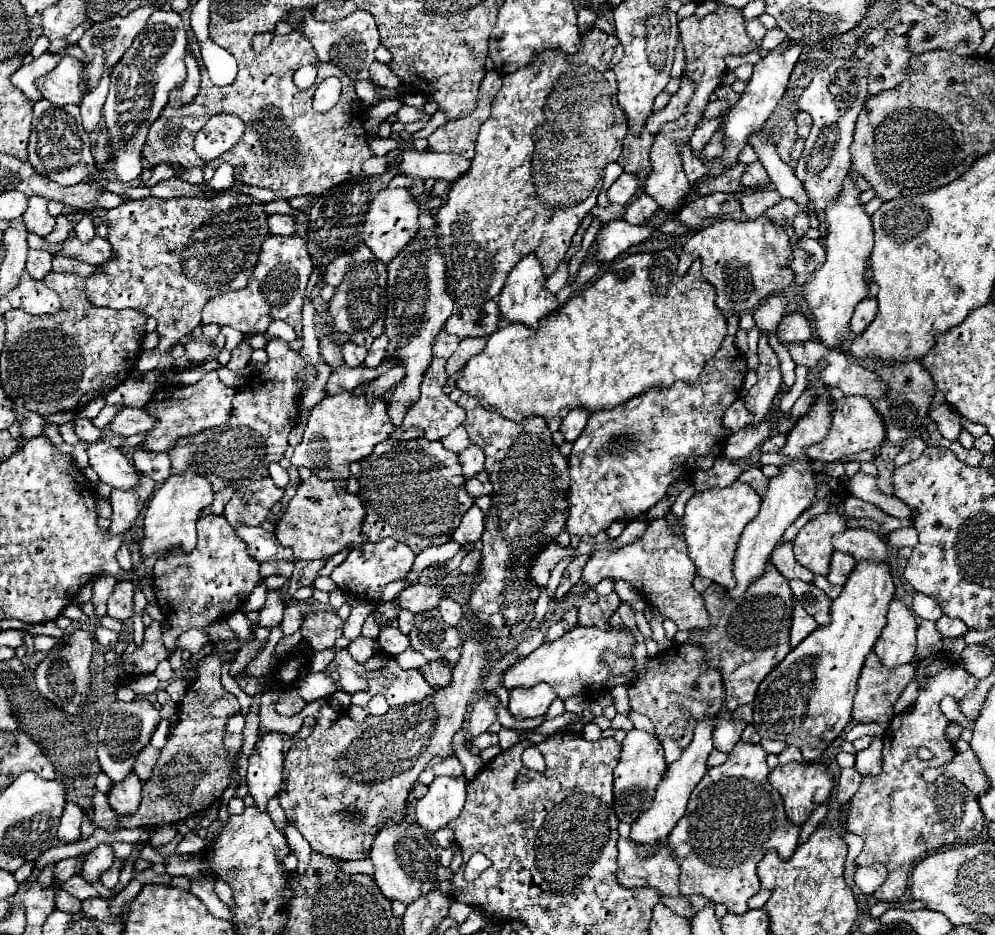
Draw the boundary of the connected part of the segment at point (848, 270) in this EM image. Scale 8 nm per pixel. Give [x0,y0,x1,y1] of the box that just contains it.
[803,177,873,347]

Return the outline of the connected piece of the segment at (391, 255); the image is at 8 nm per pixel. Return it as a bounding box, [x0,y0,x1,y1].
[363,189,419,265]

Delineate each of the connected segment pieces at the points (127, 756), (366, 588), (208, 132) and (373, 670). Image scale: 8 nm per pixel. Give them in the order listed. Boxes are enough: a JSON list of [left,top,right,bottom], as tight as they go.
[[97,699,161,783],[333,537,413,601],[195,115,243,159],[327,651,435,707]]

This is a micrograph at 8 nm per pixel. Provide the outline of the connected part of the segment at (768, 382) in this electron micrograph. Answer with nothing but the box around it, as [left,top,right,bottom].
[745,335,781,429]

